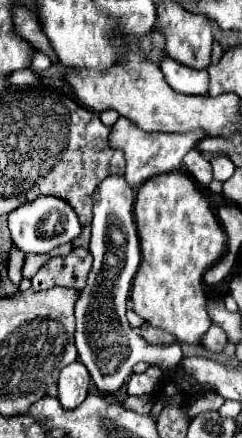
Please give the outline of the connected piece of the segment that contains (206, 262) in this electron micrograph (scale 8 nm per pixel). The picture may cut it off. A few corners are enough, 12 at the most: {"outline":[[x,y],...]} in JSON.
{"outline":[[182,171],[143,183],[134,311],[206,351],[226,233]]}

